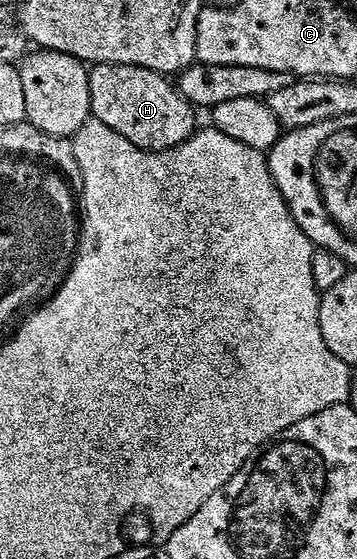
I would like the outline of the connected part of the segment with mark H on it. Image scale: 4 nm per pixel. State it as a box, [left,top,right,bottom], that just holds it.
[88,65,196,149]

